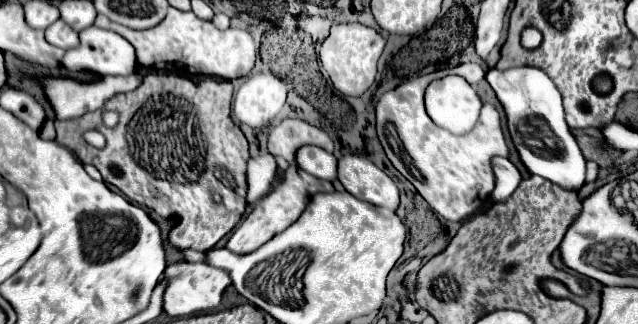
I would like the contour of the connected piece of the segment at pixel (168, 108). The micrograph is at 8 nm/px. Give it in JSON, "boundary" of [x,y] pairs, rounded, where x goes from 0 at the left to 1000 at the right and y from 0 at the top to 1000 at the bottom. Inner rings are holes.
{"boundary":[[[229,222],[223,259],[201,284],[185,290],[166,315],[160,340],[138,346],[125,364],[85,377],[88,389],[88,438],[113,463],[125,500],[144,506],[160,537],[160,556],[179,580],[185,580],[201,617],[241,648],[257,673],[276,667],[279,685],[266,710],[266,753],[273,765],[301,765],[310,778],[329,772],[348,741],[379,673],[386,648],[386,500],[389,500],[389,432],[379,401],[364,389],[339,389],[339,414],[326,414],[332,389],[313,389],[313,364],[307,364],[307,327],[295,315],[295,302],[282,302],[282,290],[263,290],[263,265],[257,253],[304,253],[292,235],[270,222]],[[179,340],[188,352],[188,370],[179,395],[166,395],[160,377],[160,346]],[[154,401],[166,426],[166,451],[160,463],[144,457],[129,432],[129,407]]]}

